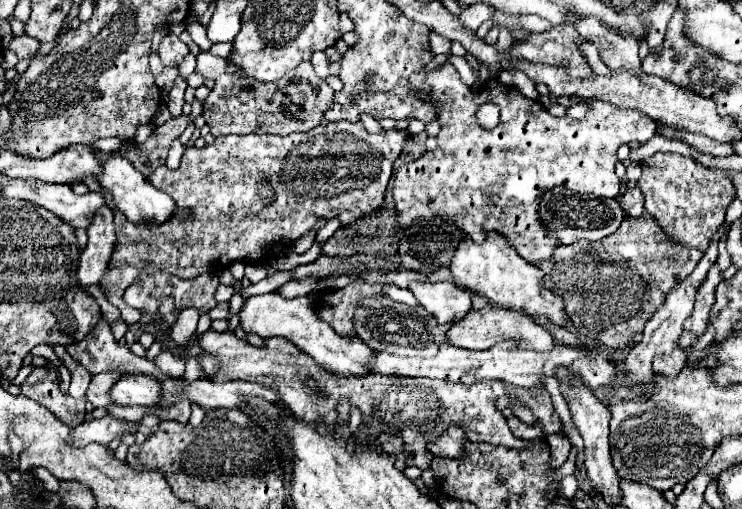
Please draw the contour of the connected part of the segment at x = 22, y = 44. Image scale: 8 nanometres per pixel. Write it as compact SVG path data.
M22 34L22 36L12 36L12 40L10 40L10 50L16 52L16 56L18 56L20 60L34 56L36 50L38 50L38 46L40 46L40 42L36 42L34 38L30 38L30 36L26 36L26 34Z

